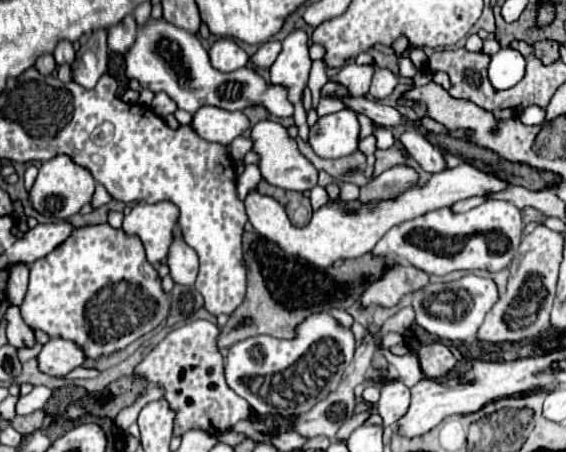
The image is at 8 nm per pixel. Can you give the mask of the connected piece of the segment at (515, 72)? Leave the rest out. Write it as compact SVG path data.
M502 48L498 54L492 56L488 66L488 78L494 90L508 90L516 86L524 78L524 56L512 48Z

